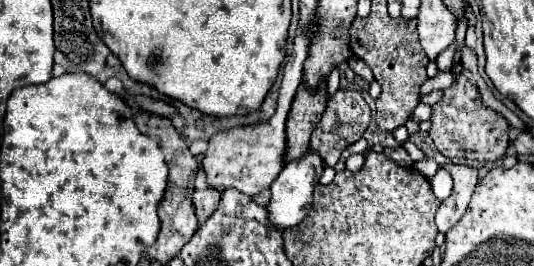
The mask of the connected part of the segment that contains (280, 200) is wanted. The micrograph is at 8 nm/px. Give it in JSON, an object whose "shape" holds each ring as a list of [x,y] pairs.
{"shape":[[[307,151],[305,157],[301,157],[299,161],[291,161],[287,163],[279,177],[275,177],[275,181],[271,183],[271,201],[267,203],[267,217],[271,221],[271,225],[279,231],[287,229],[287,227],[295,227],[299,225],[299,221],[303,221],[303,217],[309,213],[311,209],[311,201],[313,201],[313,189],[317,185],[317,179],[321,177],[323,173],[323,165],[325,161],[313,153],[313,151]]]}

